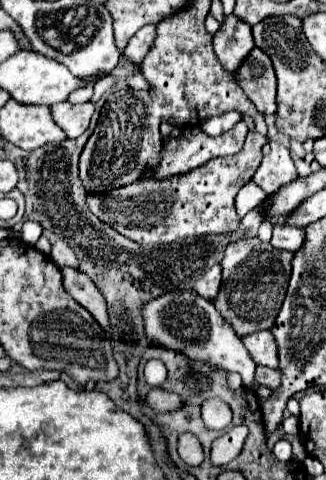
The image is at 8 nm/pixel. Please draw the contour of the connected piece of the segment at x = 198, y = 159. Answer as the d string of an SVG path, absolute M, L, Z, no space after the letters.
M238 122L232 130L212 138L208 134L204 134L198 126L196 128L186 128L184 130L186 134L182 138L172 138L172 140L166 140L164 142L164 154L162 154L162 162L160 166L152 172L148 170L148 174L144 174L144 178L148 176L156 176L156 178L168 178L168 176L176 176L176 174L186 174L202 164L206 164L208 160L216 158L216 156L230 156L230 154L236 154L242 146L244 146L244 138L248 134L248 128L244 122Z

